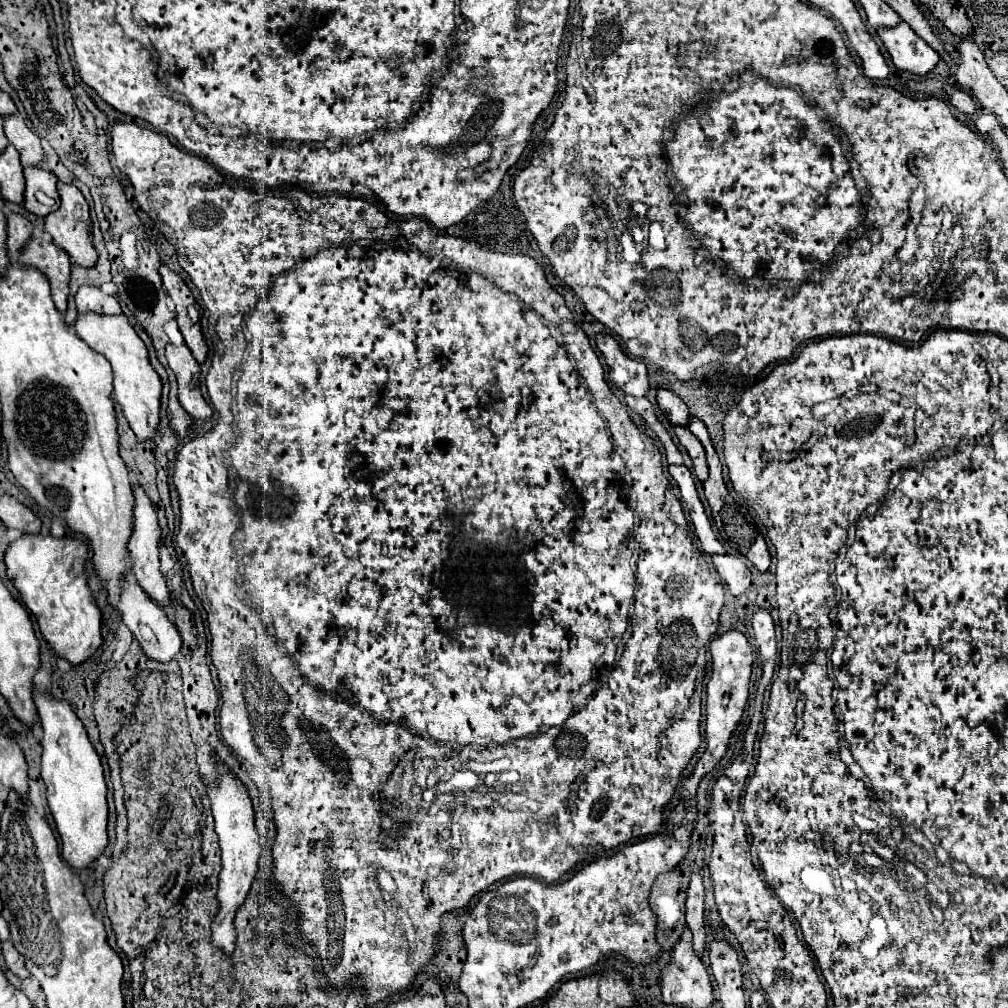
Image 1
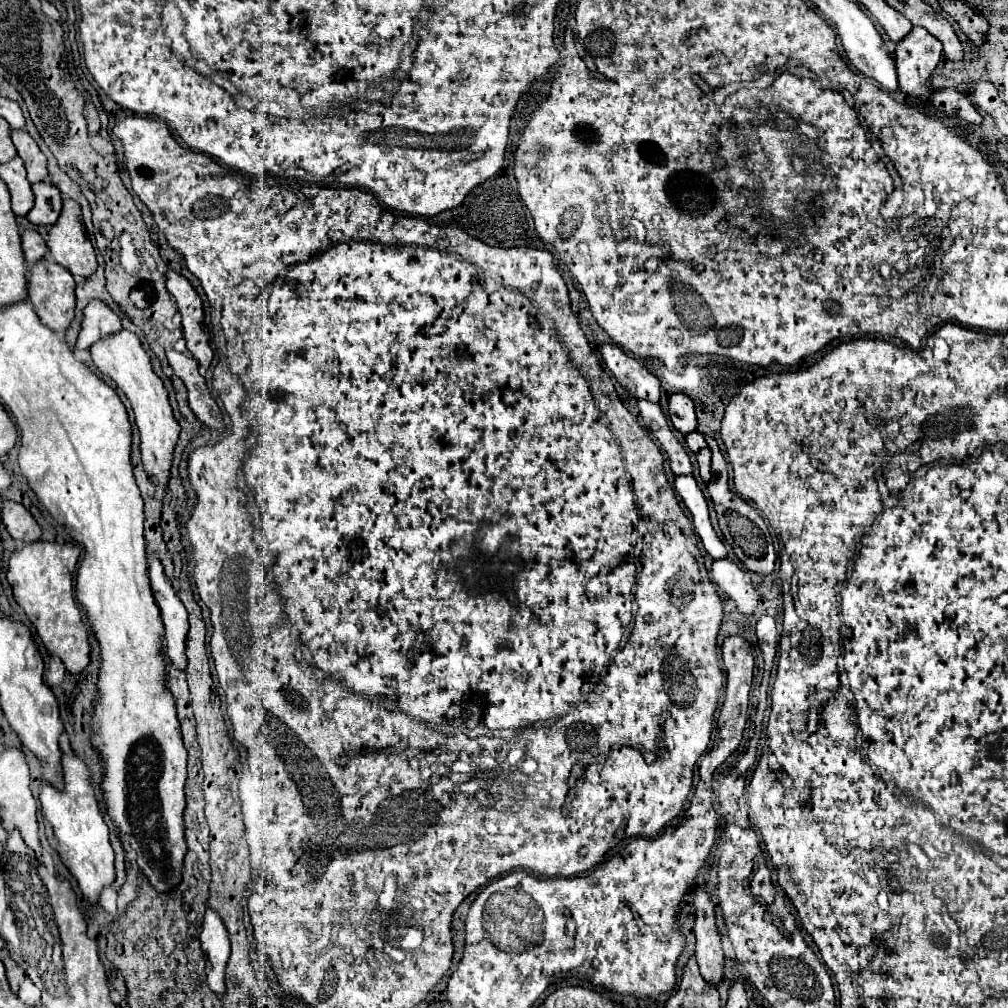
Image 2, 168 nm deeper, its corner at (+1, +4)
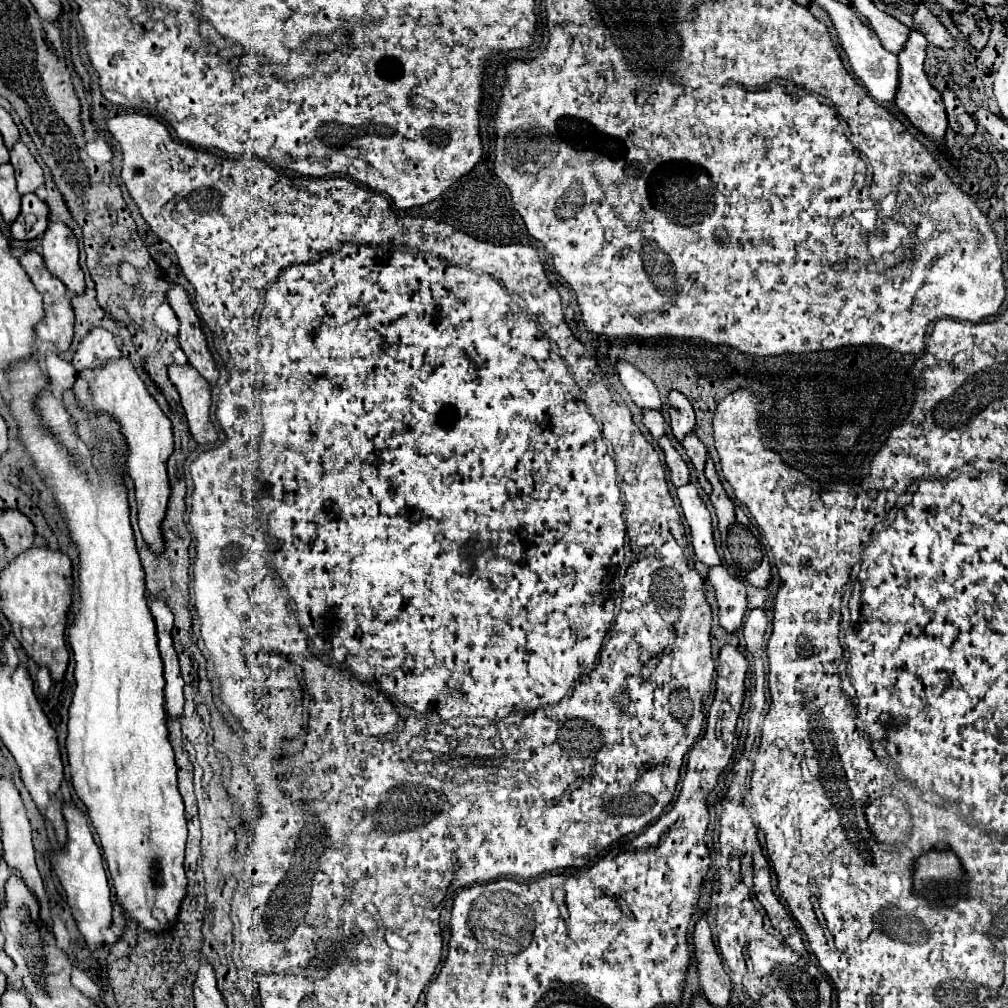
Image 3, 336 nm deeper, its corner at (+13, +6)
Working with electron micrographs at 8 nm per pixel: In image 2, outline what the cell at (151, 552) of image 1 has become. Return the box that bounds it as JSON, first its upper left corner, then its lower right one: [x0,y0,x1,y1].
[148,553,188,669]

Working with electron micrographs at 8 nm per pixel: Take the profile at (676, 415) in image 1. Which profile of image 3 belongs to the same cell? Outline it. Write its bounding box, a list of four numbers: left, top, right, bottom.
[668,391,696,441]

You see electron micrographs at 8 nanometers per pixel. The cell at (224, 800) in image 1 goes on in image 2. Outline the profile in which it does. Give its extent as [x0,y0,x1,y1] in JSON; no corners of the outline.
[200,907,230,995]

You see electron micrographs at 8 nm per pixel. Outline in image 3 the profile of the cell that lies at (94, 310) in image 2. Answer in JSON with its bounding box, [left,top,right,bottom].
[72,327,122,373]

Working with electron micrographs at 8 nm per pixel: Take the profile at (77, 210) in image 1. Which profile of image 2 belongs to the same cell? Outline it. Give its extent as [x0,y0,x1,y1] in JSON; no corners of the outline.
[46,199,96,279]

